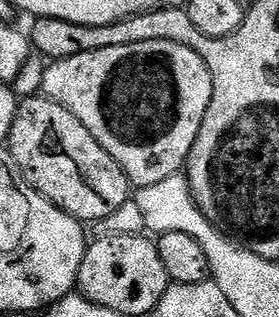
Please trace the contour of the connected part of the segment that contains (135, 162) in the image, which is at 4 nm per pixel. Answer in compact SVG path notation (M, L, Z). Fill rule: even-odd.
M177 40L135 42L135 46L107 46L107 50L91 50L87 54L75 54L75 58L63 58L46 63L39 92L47 99L59 102L59 106L71 110L71 114L75 114L75 118L79 118L79 122L83 122L83 126L87 126L87 130L91 130L91 138L95 138L95 142L99 142L99 146L103 146L103 150L107 150L107 154L111 154L111 158L115 158L115 162L119 162L119 166L127 174L130 185L146 188L155 186L155 182L163 182L163 178L178 175L188 165L189 155L195 146L195 138L203 126L203 118L213 101L213 79L211 70L207 70L204 58Z

